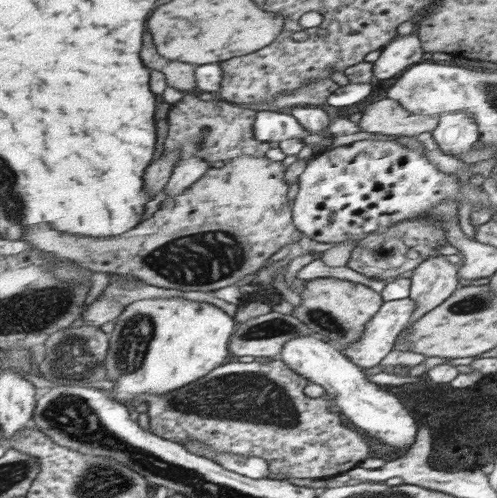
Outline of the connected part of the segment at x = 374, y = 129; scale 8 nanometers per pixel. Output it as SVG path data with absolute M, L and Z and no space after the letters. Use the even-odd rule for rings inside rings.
M386 97L365 106L359 127L370 134L418 136L432 132L438 123L438 116L412 114L397 100Z

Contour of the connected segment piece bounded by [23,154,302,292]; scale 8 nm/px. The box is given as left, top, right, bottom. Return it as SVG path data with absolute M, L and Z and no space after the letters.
M245 154L224 167L212 167L192 188L176 198L167 198L152 218L142 221L128 233L113 237L64 234L54 226L38 224L26 227L23 240L28 241L34 249L81 262L90 270L138 276L146 283L162 288L176 288L186 292L212 292L228 288L264 268L264 264L276 256L282 246L297 243L302 238L302 232L295 223L293 206L288 205L290 184L286 180L287 170L284 162Z

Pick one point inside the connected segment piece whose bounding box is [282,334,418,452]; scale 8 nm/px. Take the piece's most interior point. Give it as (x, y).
(380, 414)

